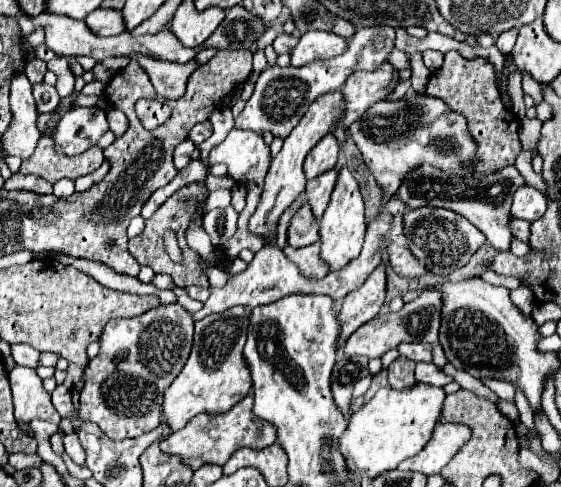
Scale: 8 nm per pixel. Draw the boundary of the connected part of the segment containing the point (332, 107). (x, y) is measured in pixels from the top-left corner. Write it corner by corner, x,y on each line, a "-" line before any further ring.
332,91
326,93
324,97
318,97
308,111
304,113
304,117
300,119
300,125
296,125
290,133
288,139
284,139
284,147
280,149
280,153
274,157
270,171
266,175
266,183
264,183
264,193
260,199
260,205
256,209
256,213
250,217
250,231
262,237
268,237
266,241
274,241
276,239
276,223
278,217
282,215
282,211
304,191
306,187
306,173
302,169
304,157
306,153
334,127
334,125
342,125
344,119
344,97
342,91

